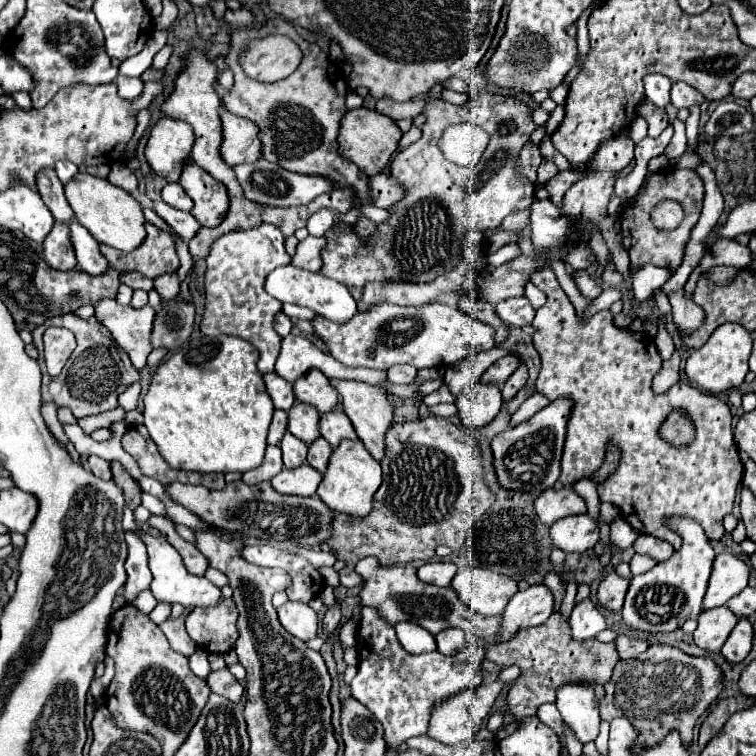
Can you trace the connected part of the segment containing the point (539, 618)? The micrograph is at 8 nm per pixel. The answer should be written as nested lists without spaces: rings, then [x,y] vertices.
[[[531,585],[525,591],[513,595],[503,611],[501,639],[509,639],[513,631],[521,627],[535,627],[549,619],[553,613],[553,593],[545,585]]]

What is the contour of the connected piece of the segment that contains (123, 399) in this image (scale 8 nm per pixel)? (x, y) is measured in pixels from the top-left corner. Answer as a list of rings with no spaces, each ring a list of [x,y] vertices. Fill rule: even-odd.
[[[131,385],[123,391],[123,395],[119,397],[119,405],[125,409],[125,411],[131,411],[137,407],[137,397],[139,397],[139,391],[141,391],[141,385]]]

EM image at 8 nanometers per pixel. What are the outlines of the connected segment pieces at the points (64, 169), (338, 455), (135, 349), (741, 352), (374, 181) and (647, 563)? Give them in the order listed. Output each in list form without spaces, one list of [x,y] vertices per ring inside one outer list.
[[[61,161],[55,165],[55,171],[57,171],[57,177],[61,179],[61,183],[69,183],[79,173],[79,167],[71,161]]]
[[[341,441],[329,459],[327,471],[323,481],[317,487],[317,495],[335,511],[335,513],[349,513],[349,515],[365,515],[371,511],[371,501],[375,491],[381,485],[381,467],[369,455],[361,441]]]
[[[101,299],[95,303],[95,319],[101,321],[117,341],[117,345],[129,355],[137,369],[145,367],[149,347],[149,331],[153,327],[155,311],[145,305],[141,309],[123,307],[113,299]]]
[[[725,323],[713,331],[709,341],[701,349],[695,349],[691,353],[685,365],[685,373],[691,383],[695,383],[699,389],[707,393],[717,395],[723,391],[731,391],[745,381],[745,375],[749,373],[751,351],[753,351],[751,333],[745,331],[745,327],[741,327],[739,323]]]
[[[379,173],[369,179],[369,195],[373,199],[373,205],[389,209],[393,203],[397,203],[403,197],[403,187],[389,175]]]
[[[633,555],[629,565],[631,565],[631,573],[633,575],[641,575],[641,573],[649,571],[653,565],[657,565],[657,561],[651,559],[651,557],[645,557],[645,555]]]

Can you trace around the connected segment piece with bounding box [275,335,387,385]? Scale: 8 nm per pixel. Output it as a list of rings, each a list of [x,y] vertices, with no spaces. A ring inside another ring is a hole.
[[[287,335],[283,339],[283,347],[275,363],[275,373],[281,375],[285,381],[293,383],[309,369],[321,369],[327,377],[355,379],[371,385],[381,385],[387,379],[385,373],[375,369],[349,369],[341,365],[337,359],[331,359],[331,355],[323,353],[319,347],[315,347],[309,339]]]

